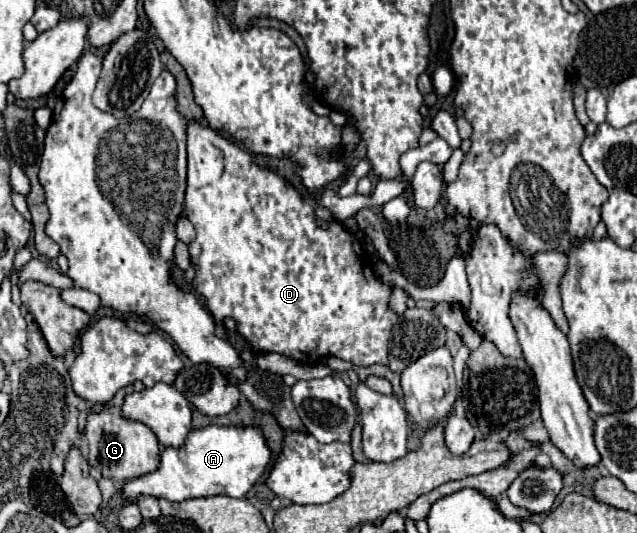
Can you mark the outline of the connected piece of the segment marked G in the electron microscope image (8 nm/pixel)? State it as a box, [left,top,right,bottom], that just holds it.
[84,406,160,482]

